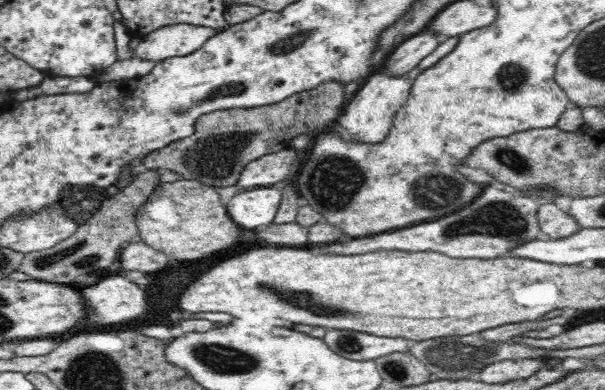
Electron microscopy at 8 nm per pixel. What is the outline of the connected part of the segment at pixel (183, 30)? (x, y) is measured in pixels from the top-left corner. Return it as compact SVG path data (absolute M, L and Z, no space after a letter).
M173 24L149 32L141 38L134 54L143 60L161 62L169 57L181 57L197 51L217 31L213 28L189 24Z

